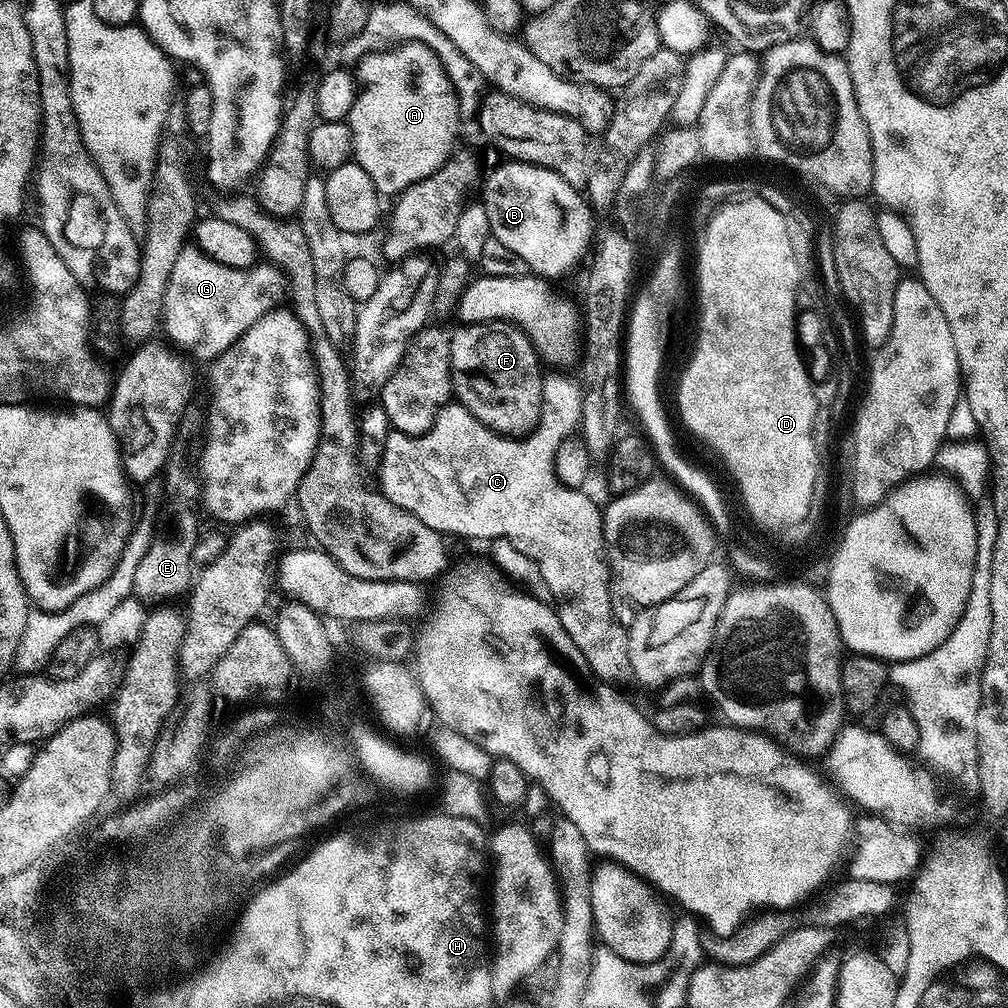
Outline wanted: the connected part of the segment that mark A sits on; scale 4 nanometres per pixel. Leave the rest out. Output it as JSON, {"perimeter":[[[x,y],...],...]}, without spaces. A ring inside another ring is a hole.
{"perimeter":[[[400,42],[395,46],[384,46],[381,52],[362,57],[360,65],[354,68],[358,91],[346,121],[352,131],[352,155],[355,163],[360,164],[366,174],[370,174],[374,186],[384,198],[399,196],[419,180],[425,180],[439,170],[453,155],[457,147],[456,135],[462,127],[460,99],[456,96],[453,77],[448,77],[435,50],[422,43]]]}

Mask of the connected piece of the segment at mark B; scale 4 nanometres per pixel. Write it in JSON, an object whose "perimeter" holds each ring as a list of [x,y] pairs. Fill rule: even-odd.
{"perimeter":[[[513,159],[504,163],[508,164],[498,165],[482,180],[482,203],[490,218],[491,239],[522,258],[529,273],[541,278],[566,275],[584,255],[589,255],[594,240],[594,213],[587,199],[581,189],[554,174],[554,170]]]}

